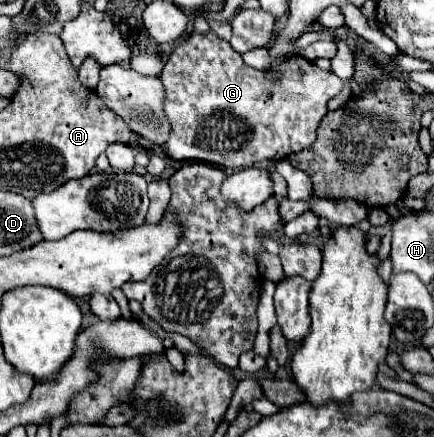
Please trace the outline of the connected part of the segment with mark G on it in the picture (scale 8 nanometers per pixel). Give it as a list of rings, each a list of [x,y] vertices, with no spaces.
[[[208,31],[208,33],[192,33],[190,39],[184,45],[178,45],[174,49],[174,53],[168,57],[168,61],[166,61],[164,69],[162,69],[160,81],[166,87],[166,105],[164,105],[164,111],[166,111],[166,117],[172,123],[172,135],[170,135],[170,141],[166,143],[168,155],[172,159],[176,159],[176,161],[204,161],[204,163],[220,165],[224,169],[234,169],[234,171],[236,169],[244,169],[244,167],[252,167],[252,165],[256,165],[260,161],[280,161],[280,159],[284,159],[290,153],[296,153],[296,151],[302,151],[304,147],[310,147],[316,141],[316,129],[318,129],[322,117],[328,113],[328,101],[342,91],[342,81],[332,71],[322,71],[312,61],[308,61],[308,59],[304,59],[304,57],[300,57],[298,54],[291,55],[286,61],[286,64],[280,66],[280,73],[274,79],[270,69],[258,71],[258,69],[246,65],[244,59],[242,59],[242,55],[238,51],[234,51],[230,47],[230,43],[224,41],[224,39],[220,39],[214,31]]]

